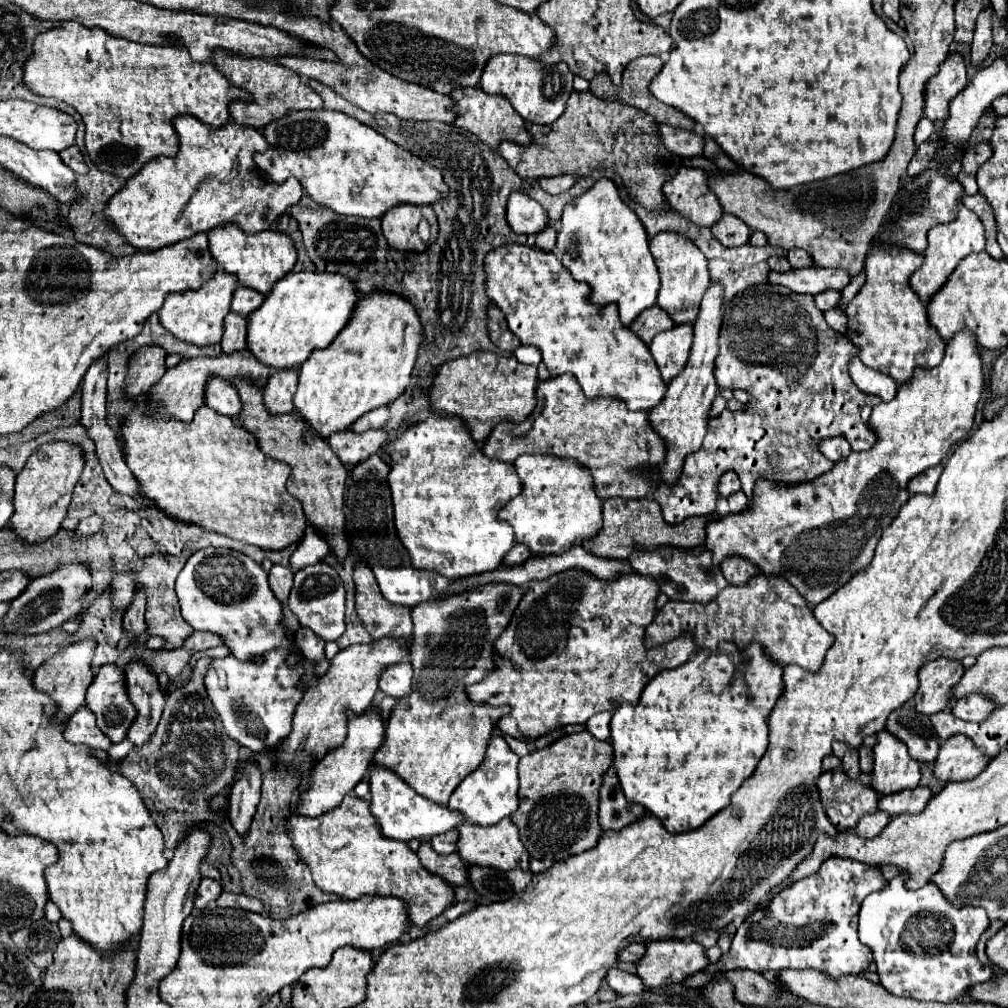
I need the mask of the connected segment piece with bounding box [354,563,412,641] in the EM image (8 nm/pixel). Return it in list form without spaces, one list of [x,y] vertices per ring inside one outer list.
[[[356,563],[356,611],[374,641],[384,637],[412,639],[412,619],[408,607],[392,607],[376,587],[376,579],[364,563]]]

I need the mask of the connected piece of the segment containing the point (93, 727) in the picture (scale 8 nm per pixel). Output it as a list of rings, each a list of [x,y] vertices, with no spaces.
[[[80,707],[66,723],[64,739],[68,743],[82,743],[92,749],[104,749],[108,751],[112,747],[112,741],[98,729],[96,717],[86,707]]]

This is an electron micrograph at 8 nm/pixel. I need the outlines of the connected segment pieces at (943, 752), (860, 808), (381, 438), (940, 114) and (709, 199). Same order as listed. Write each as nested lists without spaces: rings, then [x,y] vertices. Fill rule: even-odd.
[[[952,735],[940,747],[934,775],[942,781],[966,781],[976,777],[990,763],[988,753],[980,751],[968,735]]]
[[[842,767],[822,773],[816,781],[816,787],[820,801],[824,803],[824,811],[838,831],[850,831],[858,825],[862,815],[878,811],[878,793],[870,785],[848,779]],[[844,803],[850,805],[848,815],[842,815],[840,811]]]
[[[372,429],[366,433],[340,431],[328,437],[330,449],[344,465],[356,465],[368,459],[368,455],[378,453],[386,441],[388,441],[388,433],[384,429]]]
[[[948,53],[940,71],[928,79],[924,89],[924,117],[930,121],[944,121],[948,117],[948,103],[968,83],[966,61],[960,53]]]
[[[680,167],[662,189],[668,207],[692,223],[712,227],[722,217],[722,207],[708,189],[704,171],[698,167]]]

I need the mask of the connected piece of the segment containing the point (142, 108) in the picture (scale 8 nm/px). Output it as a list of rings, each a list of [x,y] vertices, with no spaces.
[[[66,21],[50,31],[40,33],[34,39],[32,55],[24,61],[24,83],[38,95],[54,97],[72,105],[84,119],[86,125],[86,149],[90,159],[98,165],[100,171],[114,173],[122,179],[134,177],[144,163],[158,155],[174,157],[178,153],[178,137],[172,127],[176,115],[194,115],[200,121],[220,127],[228,123],[230,113],[228,105],[234,99],[252,99],[240,87],[234,87],[214,63],[196,63],[176,45],[150,45],[136,43],[110,35],[100,27],[84,27],[76,21]]]

